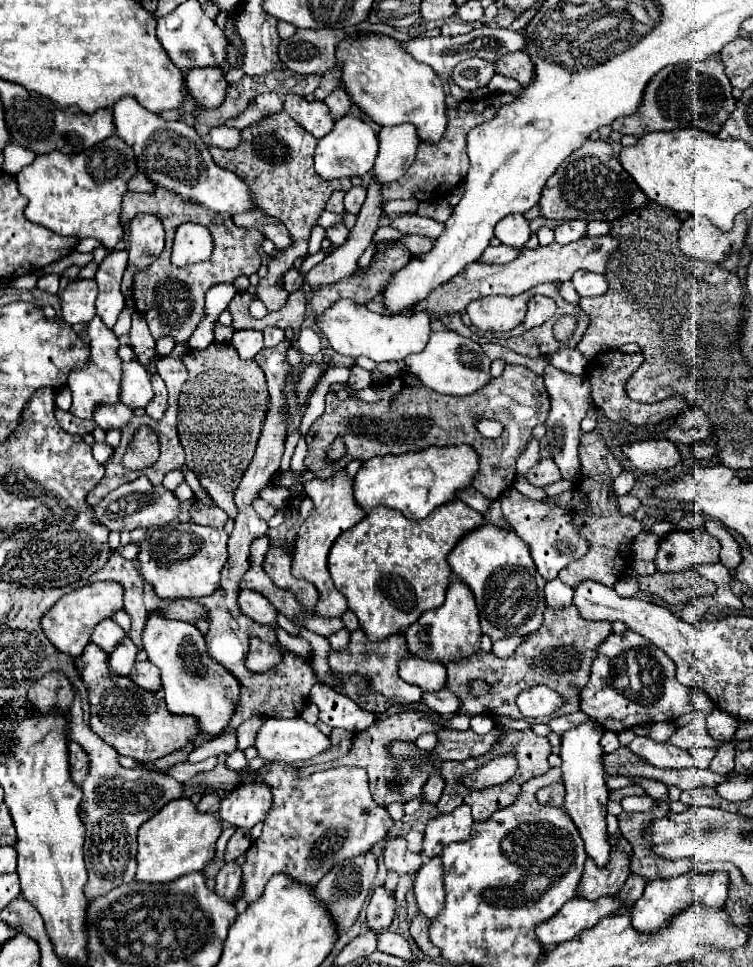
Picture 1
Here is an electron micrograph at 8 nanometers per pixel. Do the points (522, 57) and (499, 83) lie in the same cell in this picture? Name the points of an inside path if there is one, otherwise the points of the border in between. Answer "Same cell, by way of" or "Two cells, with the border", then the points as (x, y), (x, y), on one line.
Two cells, with the border (495, 73), (502, 74), (502, 76), (506, 76), (506, 78), (513, 78), (514, 80), (517, 80), (520, 83), (520, 86), (522, 86), (522, 89)

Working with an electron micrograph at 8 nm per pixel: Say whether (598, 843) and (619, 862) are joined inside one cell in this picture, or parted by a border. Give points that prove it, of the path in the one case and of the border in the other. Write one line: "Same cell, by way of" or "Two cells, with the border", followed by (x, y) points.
Two cells, with the border (587, 857), (590, 857), (592, 860), (594, 860), (594, 862), (599, 867), (605, 866), (608, 863), (611, 850), (610, 843), (608, 842), (606, 816)

